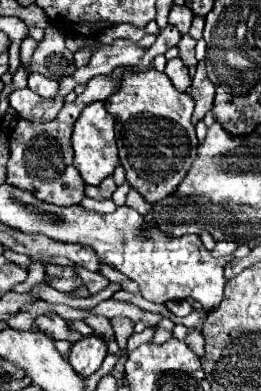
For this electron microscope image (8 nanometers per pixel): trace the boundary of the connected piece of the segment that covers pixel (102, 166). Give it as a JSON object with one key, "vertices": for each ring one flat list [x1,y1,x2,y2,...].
{"vertices":[[102,101,90,103,74,123,72,131,72,149,74,149,74,167,82,175,86,185,100,185,106,177,110,177,118,165,118,147,114,133,114,117,106,111]]}

